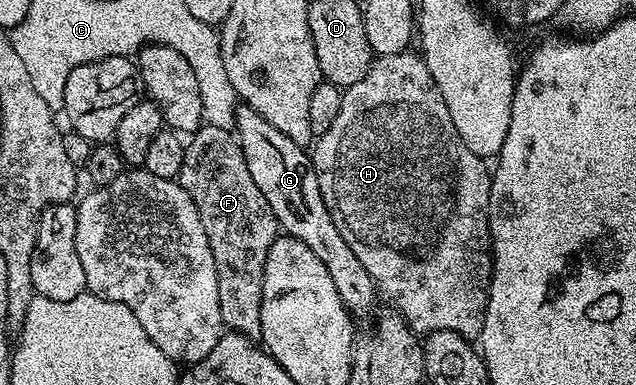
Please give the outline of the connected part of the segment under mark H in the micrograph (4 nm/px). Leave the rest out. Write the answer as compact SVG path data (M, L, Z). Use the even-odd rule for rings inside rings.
M415 51L376 56L370 70L366 70L366 78L362 78L362 82L354 82L354 86L343 89L343 94L342 110L338 110L334 126L330 126L326 134L318 137L310 152L312 165L318 174L318 186L326 202L326 210L330 218L334 218L334 226L338 226L338 234L342 234L346 246L354 250L354 258L362 262L362 266L382 293L383 299L385 296L392 303L389 305L399 312L413 332L427 334L438 330L450 330L459 336L479 337L488 309L488 291L492 285L492 235L488 221L492 172L489 165L488 168L484 165L487 164L485 157L474 154L474 150L466 150L466 142L458 138L458 130L454 130L454 121L450 119L450 110L446 110L442 90L438 90L434 78L430 78L430 70L423 56Z

